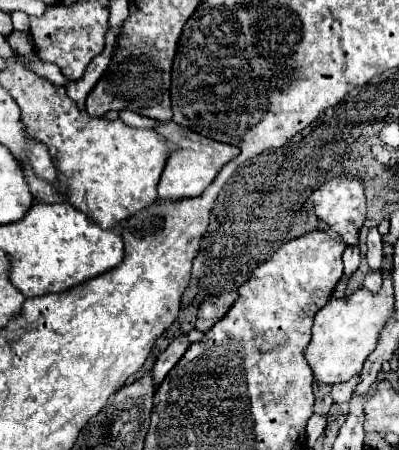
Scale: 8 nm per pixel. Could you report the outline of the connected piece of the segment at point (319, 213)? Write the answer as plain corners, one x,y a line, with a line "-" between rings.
339,174
331,180
327,180
321,188
317,188
311,198
305,202
305,208
301,210
303,216
315,216
323,220
329,228
333,228
345,244
357,246
359,244
359,228
363,226
365,220
365,186
361,178
349,176
349,174

